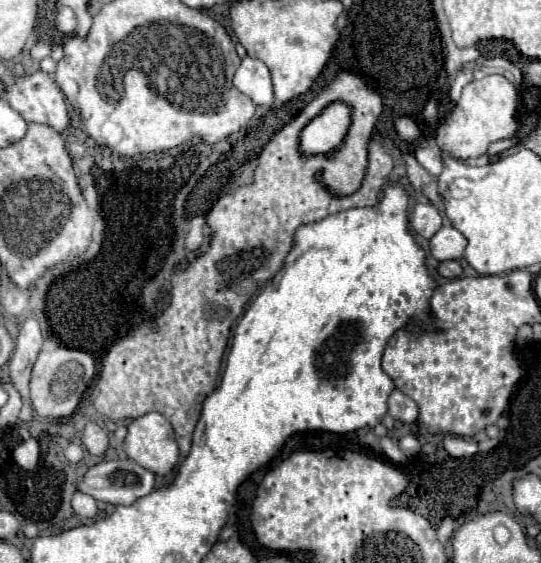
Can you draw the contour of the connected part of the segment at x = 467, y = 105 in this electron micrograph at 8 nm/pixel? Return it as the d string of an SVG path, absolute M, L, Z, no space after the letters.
M493 74L481 80L473 80L463 88L461 100L455 104L447 120L437 128L435 136L437 146L459 160L481 158L487 154L489 144L517 134L519 130L517 108L519 108L519 92L505 76Z

